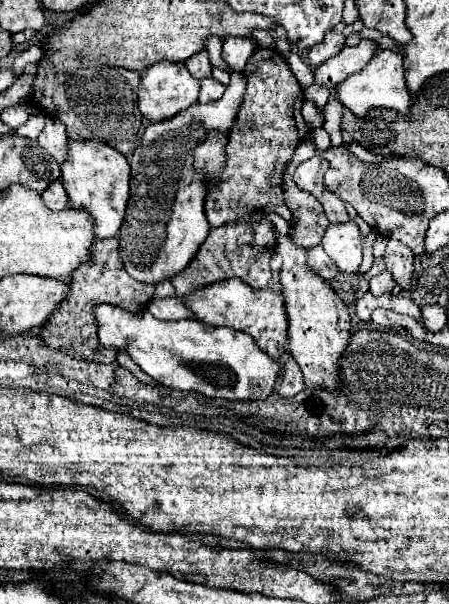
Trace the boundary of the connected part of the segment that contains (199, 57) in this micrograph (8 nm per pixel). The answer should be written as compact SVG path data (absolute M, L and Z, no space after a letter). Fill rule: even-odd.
M208 51L196 53L194 57L184 61L186 69L192 73L192 77L196 79L204 79L204 77L212 77L212 63L208 59Z

